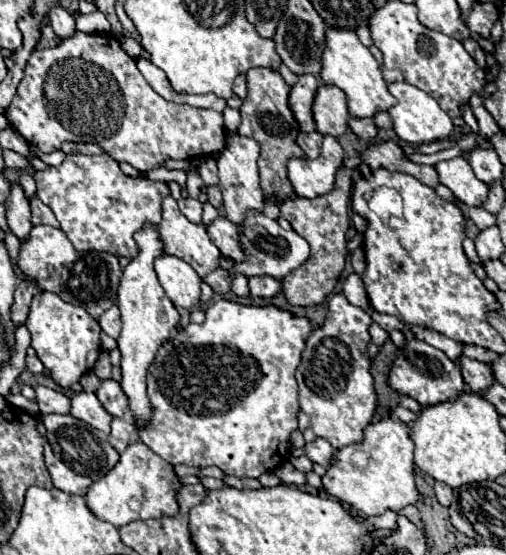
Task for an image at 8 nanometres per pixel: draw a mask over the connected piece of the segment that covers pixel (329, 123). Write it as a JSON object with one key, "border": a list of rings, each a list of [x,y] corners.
{"border":[[[320,85],[314,99],[314,121],[322,135],[340,137],[348,129],[348,105],[342,89]]]}

